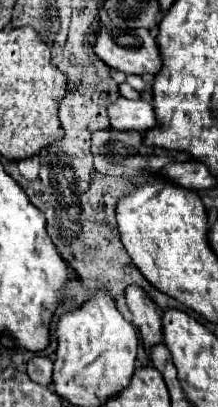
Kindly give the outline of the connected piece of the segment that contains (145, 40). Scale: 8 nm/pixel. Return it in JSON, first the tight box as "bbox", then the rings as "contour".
{"bbox":[93,29,161,75],"contour":[[[101,29],[93,51],[107,67],[123,73],[155,75],[161,69],[159,47],[147,29],[135,29],[131,37],[121,35],[121,29]]]}

